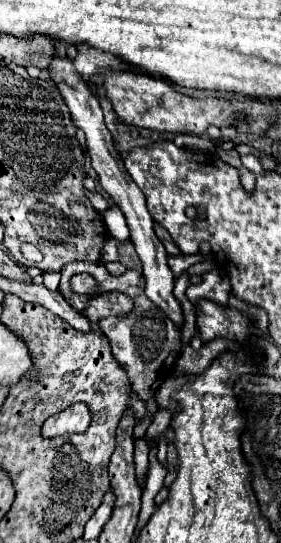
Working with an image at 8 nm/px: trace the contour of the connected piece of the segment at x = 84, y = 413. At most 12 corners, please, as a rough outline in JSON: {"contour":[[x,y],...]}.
{"contour":[[72,404],[42,426],[42,436],[78,434],[90,424],[86,404]]}

